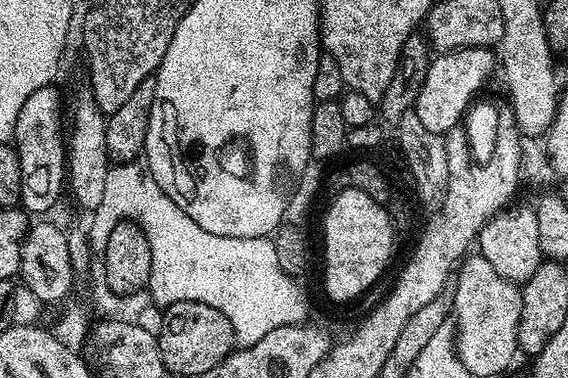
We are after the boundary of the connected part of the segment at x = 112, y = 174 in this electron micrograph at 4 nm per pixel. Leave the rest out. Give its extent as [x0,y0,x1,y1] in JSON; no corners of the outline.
[92,163,308,346]

